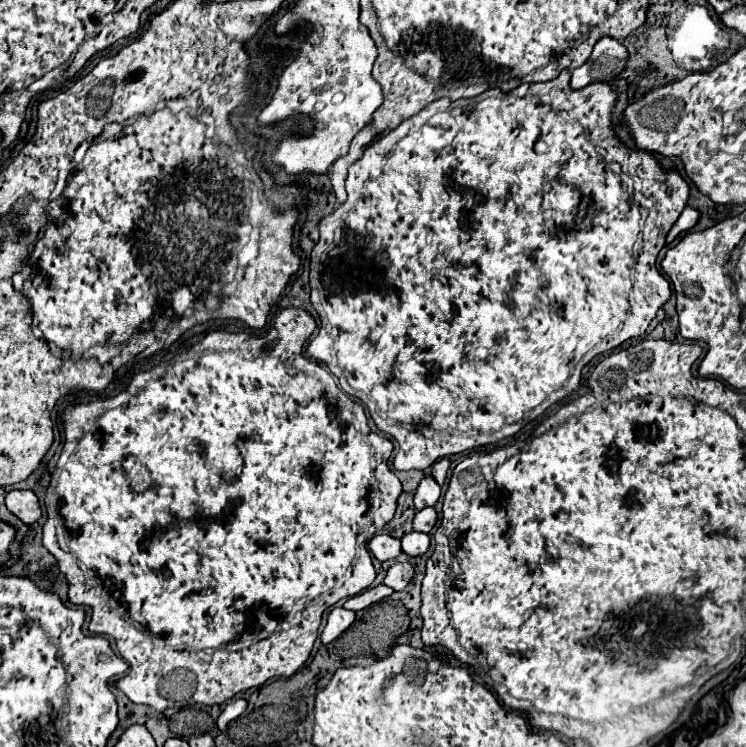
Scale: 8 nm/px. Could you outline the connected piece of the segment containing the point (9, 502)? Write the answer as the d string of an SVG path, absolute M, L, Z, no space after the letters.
M12 490L6 494L6 508L24 524L34 524L40 516L40 502L32 490Z

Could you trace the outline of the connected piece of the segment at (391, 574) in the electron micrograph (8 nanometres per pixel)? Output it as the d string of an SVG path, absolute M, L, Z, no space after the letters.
M398 562L390 566L390 570L386 572L384 584L390 586L392 590L404 590L412 580L412 576L414 576L414 566L410 562Z

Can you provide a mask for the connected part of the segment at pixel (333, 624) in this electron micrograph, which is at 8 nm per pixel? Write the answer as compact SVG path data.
M336 606L330 610L328 614L328 622L326 622L326 628L322 630L320 634L320 642L322 644L330 644L334 638L338 638L352 622L356 620L356 614L342 608L342 606Z

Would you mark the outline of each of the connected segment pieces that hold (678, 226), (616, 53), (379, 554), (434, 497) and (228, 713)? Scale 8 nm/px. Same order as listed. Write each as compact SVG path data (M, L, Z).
M684 208L684 212L680 214L680 218L676 220L676 224L670 228L670 232L668 232L668 236L666 236L666 244L670 244L674 238L678 238L682 232L688 232L696 222L698 222L698 210L694 210L694 208Z
M608 36L600 38L594 44L590 58L570 72L570 88L578 90L592 82L608 82L616 78L618 72L622 72L626 58L628 52L618 40Z
M376 534L370 542L368 542L368 550L374 554L376 560L386 562L386 560L394 560L402 554L400 548L400 540L392 538L388 534Z
M424 478L414 494L414 508L416 510L422 510L426 506L434 506L440 498L440 486L436 484L434 478Z
M236 698L236 700L228 702L226 708L222 710L222 714L220 714L218 720L216 720L218 730L226 730L226 726L228 726L232 720L236 720L244 710L246 710L246 700L244 700L244 698Z

